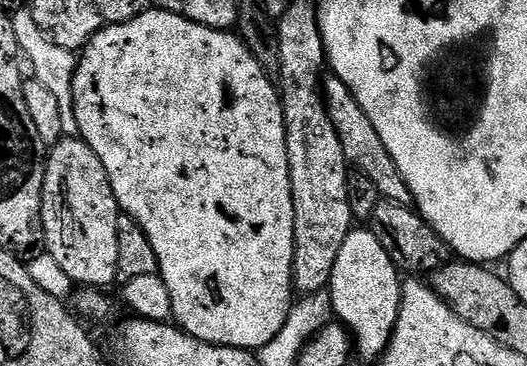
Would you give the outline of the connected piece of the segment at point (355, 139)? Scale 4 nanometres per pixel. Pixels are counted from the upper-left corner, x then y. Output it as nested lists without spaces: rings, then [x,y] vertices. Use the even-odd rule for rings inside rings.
[[[329,75],[323,81],[323,96],[325,106],[329,112],[331,123],[343,143],[343,155],[350,166],[357,165],[364,176],[370,177],[375,183],[375,187],[381,192],[382,198],[386,201],[413,205],[413,193],[407,187],[403,175],[399,175],[399,167],[395,167],[395,159],[391,159],[391,151],[383,147],[383,139],[379,139],[379,131],[375,131],[375,126],[371,124],[371,119],[367,119],[367,111],[359,107],[355,95],[343,83],[343,79]]]

